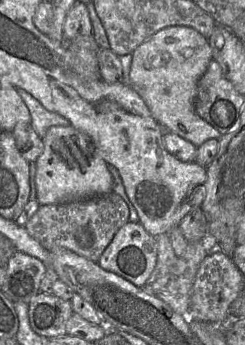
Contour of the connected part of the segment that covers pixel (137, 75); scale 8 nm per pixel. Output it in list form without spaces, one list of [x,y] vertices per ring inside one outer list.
[[[171,26],[164,28],[146,39],[132,53],[130,84],[143,99],[153,118],[161,127],[167,128],[181,138],[199,147],[209,139],[220,140],[221,134],[195,111],[197,83],[213,60],[209,40],[192,27]]]

